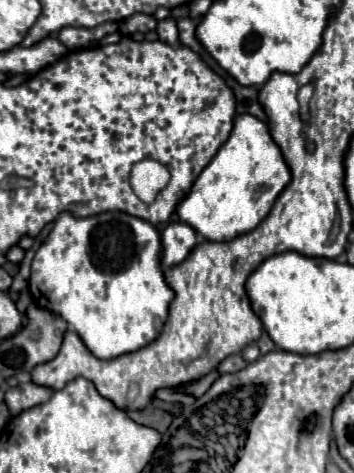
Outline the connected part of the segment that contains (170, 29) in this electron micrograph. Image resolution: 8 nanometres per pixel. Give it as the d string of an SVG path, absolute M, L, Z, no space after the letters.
M164 18L164 20L158 20L158 38L160 42L166 42L170 46L178 44L178 28L176 28L176 22L174 18Z

